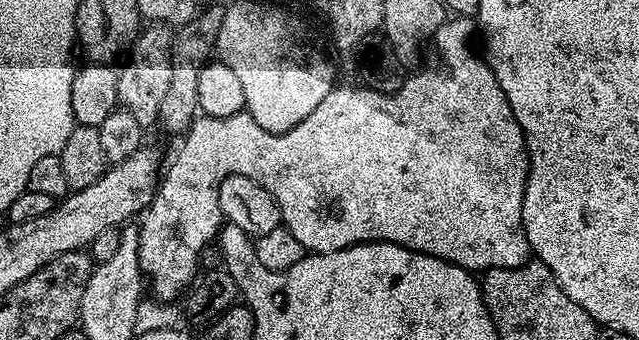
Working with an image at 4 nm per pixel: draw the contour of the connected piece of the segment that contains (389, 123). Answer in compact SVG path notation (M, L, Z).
M457 16L446 19L444 26L437 31L435 37L435 52L441 55L441 65L438 68L429 68L426 72L414 71L406 75L403 86L397 92L376 92L364 86L358 88L334 87L333 91L295 126L286 132L268 132L259 126L244 111L239 114L231 114L231 118L211 118L210 116L198 115L194 119L188 132L184 133L181 149L173 156L173 161L168 161L163 175L160 177L157 190L153 194L153 200L140 217L141 224L137 228L139 234L139 266L142 277L147 281L147 288L154 292L156 299L161 302L173 302L177 295L180 297L186 291L187 282L195 276L193 263L197 260L197 252L188 248L185 244L165 244L165 228L174 224L177 228L189 232L193 228L193 219L209 220L213 216L214 209L197 208L197 187L203 191L212 193L223 178L228 176L249 176L275 198L278 210L281 211L281 223L288 228L289 232L299 238L306 253L334 252L349 248L353 244L368 244L380 242L382 244L398 244L409 248L412 252L422 252L428 256L434 256L440 260L446 260L448 264L457 264L474 274L484 274L491 268L517 268L530 259L529 243L523 230L523 194L525 183L529 177L529 149L525 147L525 135L507 102L507 94L499 86L495 74L489 68L488 63L480 55L473 53L473 36L475 40L475 24L468 16Z

